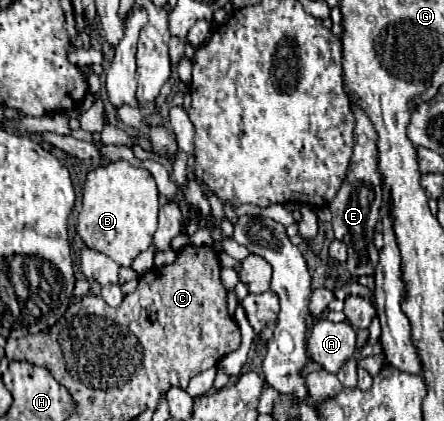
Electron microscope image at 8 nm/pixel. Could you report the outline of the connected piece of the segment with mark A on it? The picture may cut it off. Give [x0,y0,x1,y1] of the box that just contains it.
[307,319,355,373]

